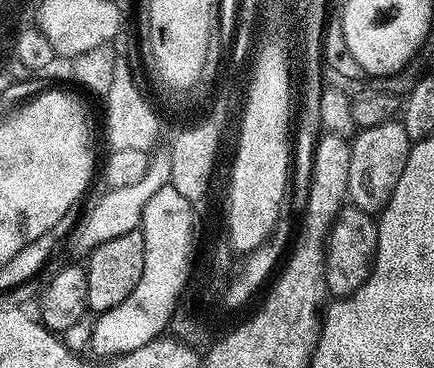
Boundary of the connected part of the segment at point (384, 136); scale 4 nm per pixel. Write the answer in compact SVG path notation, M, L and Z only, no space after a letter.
M400 119L386 120L360 129L351 140L347 195L348 201L366 212L377 214L387 205L393 189L404 173L413 141Z

